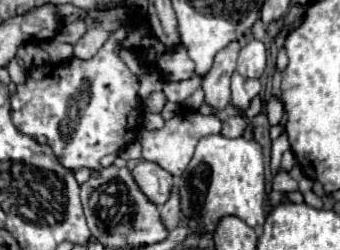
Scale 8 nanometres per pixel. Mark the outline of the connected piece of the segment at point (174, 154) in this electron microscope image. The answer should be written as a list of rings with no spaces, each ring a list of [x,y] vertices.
[[[180,112],[174,118],[170,118],[164,124],[164,128],[154,130],[154,132],[142,130],[138,134],[138,140],[142,144],[142,158],[162,166],[172,176],[180,176],[186,170],[186,166],[190,164],[198,140],[204,136],[210,136],[210,134],[218,134],[220,128],[222,128],[222,122],[218,116],[202,116],[200,112]]]

